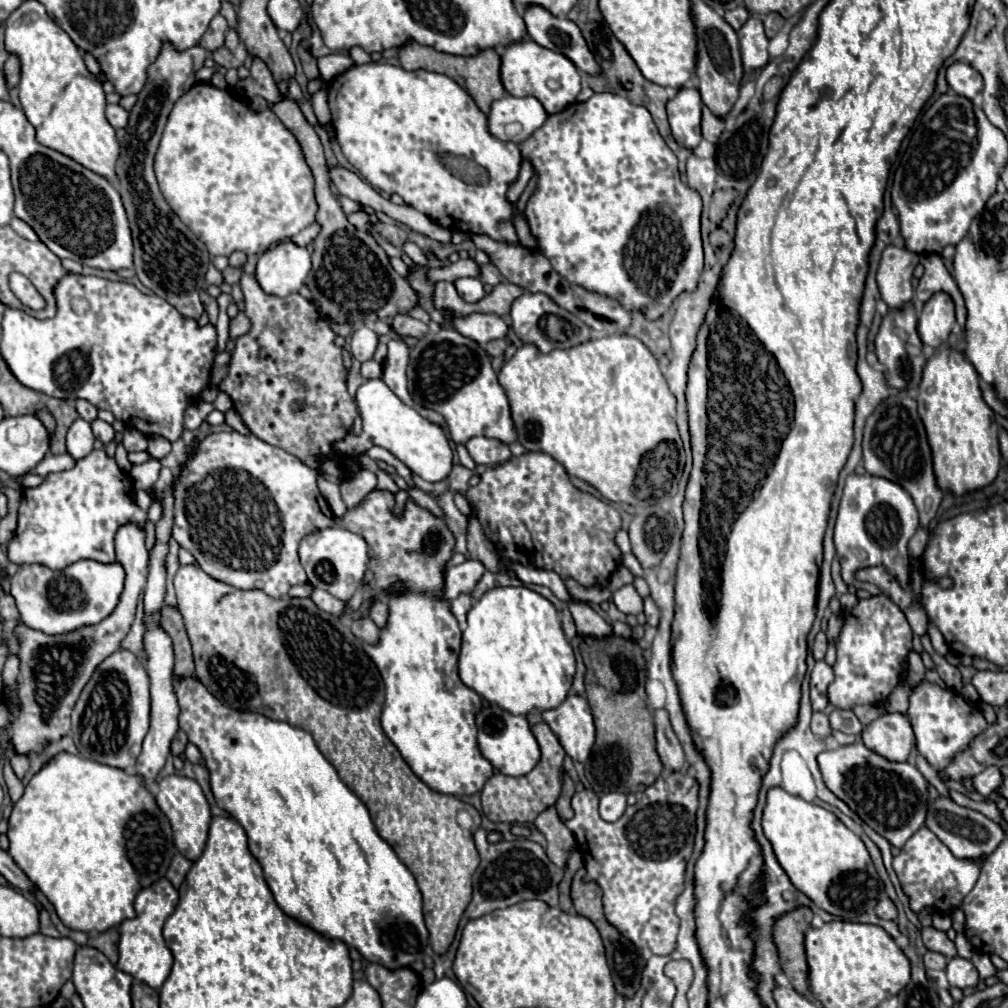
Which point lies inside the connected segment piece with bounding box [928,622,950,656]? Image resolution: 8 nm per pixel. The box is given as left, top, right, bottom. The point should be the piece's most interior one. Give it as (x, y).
(937, 640)

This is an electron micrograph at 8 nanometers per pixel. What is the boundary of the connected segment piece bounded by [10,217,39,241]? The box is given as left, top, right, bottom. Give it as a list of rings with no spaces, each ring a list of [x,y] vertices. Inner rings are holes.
[[[13,217],[10,222],[10,225],[18,234],[20,234],[20,236],[26,238],[27,240],[39,240],[34,230],[27,223],[20,220],[19,218]]]

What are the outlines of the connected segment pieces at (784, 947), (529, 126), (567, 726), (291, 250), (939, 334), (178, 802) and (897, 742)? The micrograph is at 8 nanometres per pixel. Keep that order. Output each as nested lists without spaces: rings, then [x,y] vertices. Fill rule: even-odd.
[[[798,908],[784,918],[780,918],[774,926],[774,938],[778,944],[780,964],[794,990],[802,996],[810,998],[810,982],[808,982],[808,962],[806,962],[806,946],[804,936],[812,922],[810,908]]]
[[[506,94],[504,98],[496,100],[496,104],[492,104],[492,110],[488,116],[488,120],[490,120],[488,128],[490,128],[490,134],[496,136],[498,140],[510,140],[510,136],[504,132],[506,124],[520,122],[522,134],[512,138],[516,144],[520,144],[526,138],[530,138],[546,122],[546,118],[548,118],[548,114],[546,114],[544,106],[534,96],[516,98],[516,96]]]
[[[568,696],[558,708],[542,712],[546,724],[558,736],[562,748],[574,762],[586,762],[594,746],[594,720],[586,698]]]
[[[286,240],[268,248],[256,264],[256,280],[266,294],[288,296],[298,292],[310,272],[310,252],[304,246]]]
[[[944,292],[934,294],[924,304],[918,316],[918,334],[922,344],[928,344],[932,348],[944,346],[954,324],[956,324],[956,316],[950,296]]]
[[[172,774],[172,776],[162,778],[156,788],[156,804],[170,820],[176,850],[180,854],[188,856],[188,860],[196,860],[204,850],[204,844],[208,838],[208,826],[210,826],[210,818],[212,818],[208,800],[202,794],[202,788],[198,786],[198,782],[194,782],[186,776],[180,776],[180,774]]]
[[[890,712],[870,722],[862,732],[862,740],[888,760],[908,760],[914,746],[914,732],[906,714]]]

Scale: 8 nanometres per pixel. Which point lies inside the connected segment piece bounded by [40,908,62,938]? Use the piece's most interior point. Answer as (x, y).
(46, 927)

